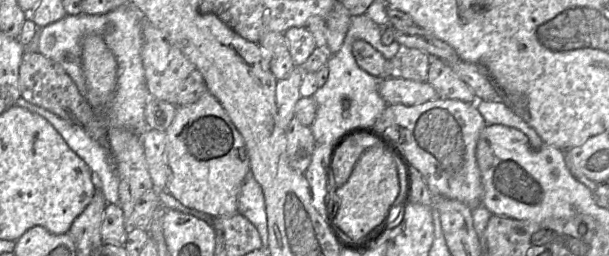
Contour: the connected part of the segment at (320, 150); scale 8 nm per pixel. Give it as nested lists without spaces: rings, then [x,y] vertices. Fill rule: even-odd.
[[[317,144],[304,173],[312,196],[312,205],[327,222],[330,203],[330,144]]]

